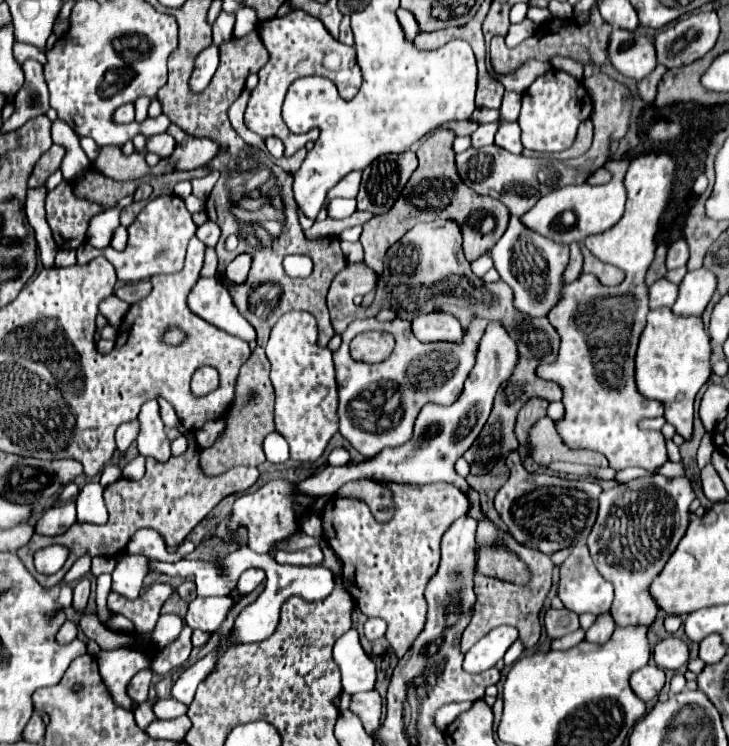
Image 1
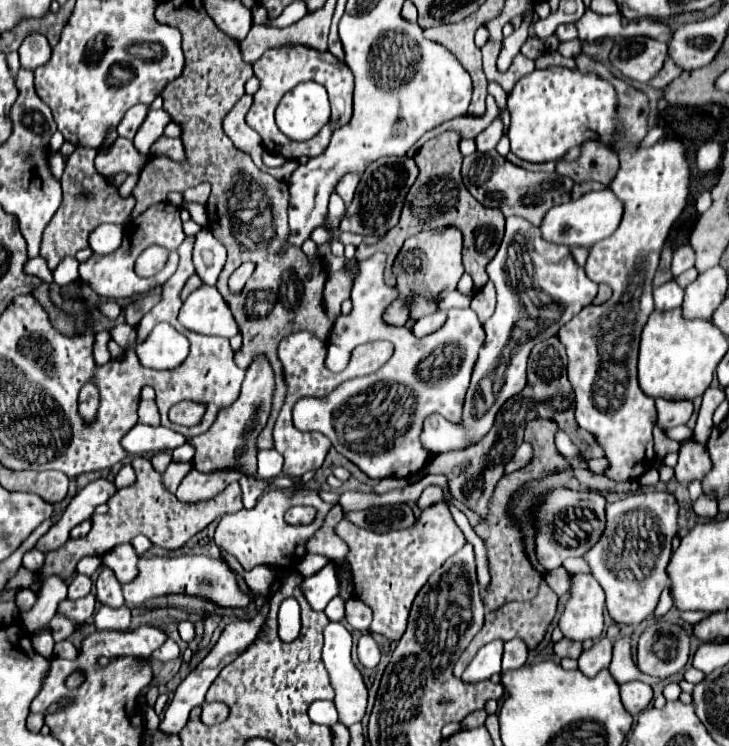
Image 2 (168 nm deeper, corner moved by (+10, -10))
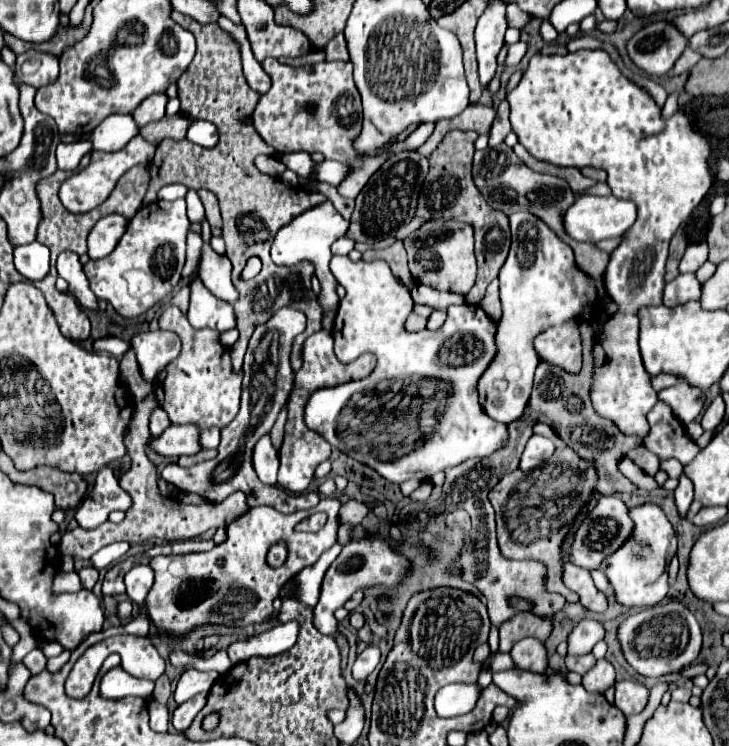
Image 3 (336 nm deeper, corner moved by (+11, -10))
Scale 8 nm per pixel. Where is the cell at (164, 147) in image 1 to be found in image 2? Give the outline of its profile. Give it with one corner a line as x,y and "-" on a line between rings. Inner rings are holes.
116,139
116,143
110,147
108,153
100,151
96,155
96,171
100,175
112,175
118,171
138,175
146,165
146,161
148,159
134,147
130,139

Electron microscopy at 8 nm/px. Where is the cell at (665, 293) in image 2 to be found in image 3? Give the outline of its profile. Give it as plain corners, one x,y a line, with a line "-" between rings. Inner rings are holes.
683,273
675,281
667,283
665,295
663,295
663,305
667,307
677,307
687,301
699,299
701,297
701,283
697,281
695,273

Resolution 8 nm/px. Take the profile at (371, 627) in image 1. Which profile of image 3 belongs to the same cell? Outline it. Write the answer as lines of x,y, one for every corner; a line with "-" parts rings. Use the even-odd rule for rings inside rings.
367,647
361,655
357,655
357,661
353,663
353,679
361,681
367,675
371,675
379,663
379,657
381,657
381,653
377,647

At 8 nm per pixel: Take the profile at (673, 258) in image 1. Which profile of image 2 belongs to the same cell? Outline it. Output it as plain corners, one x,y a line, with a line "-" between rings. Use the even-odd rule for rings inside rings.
682,245
674,251
674,257
672,257
672,275
678,277
680,273
684,273
686,269
690,269
694,265
694,251
690,245

